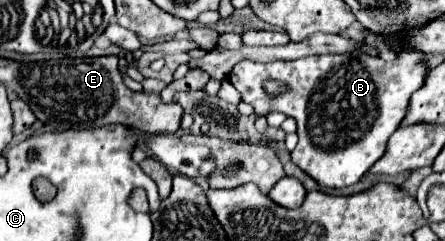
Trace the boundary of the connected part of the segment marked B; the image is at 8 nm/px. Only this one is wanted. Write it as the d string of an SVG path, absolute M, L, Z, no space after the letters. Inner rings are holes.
M402 47L396 53L394 61L382 61L380 57L372 57L364 51L348 51L342 55L314 55L296 61L272 61L272 63L254 63L240 61L228 73L230 83L242 93L242 99L254 105L256 115L266 115L268 111L280 111L298 123L298 145L290 153L292 163L296 163L302 171L314 177L322 187L346 187L356 183L386 151L386 143L390 135L400 127L408 111L408 99L414 91L424 85L426 65L424 53L416 47ZM280 79L288 83L290 91L276 99L268 99L262 89L262 81Z

